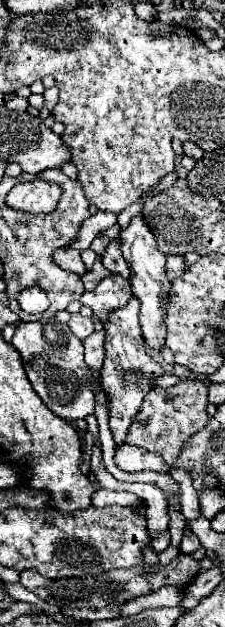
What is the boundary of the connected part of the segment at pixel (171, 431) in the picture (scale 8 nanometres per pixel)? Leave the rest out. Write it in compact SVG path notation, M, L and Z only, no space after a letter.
M183 380L171 388L153 388L145 396L141 410L129 428L127 444L157 452L169 466L173 466L183 444L209 422L207 404L207 384L201 380Z

